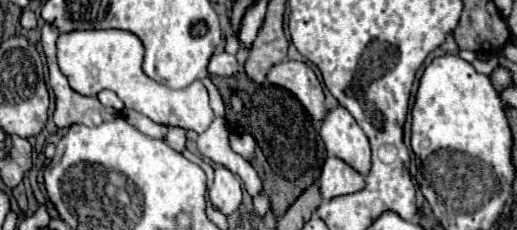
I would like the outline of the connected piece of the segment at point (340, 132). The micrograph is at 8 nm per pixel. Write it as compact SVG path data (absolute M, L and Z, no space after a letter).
M339 105L327 111L327 115L321 119L319 135L329 153L349 163L361 175L369 173L371 169L369 139L345 107Z

